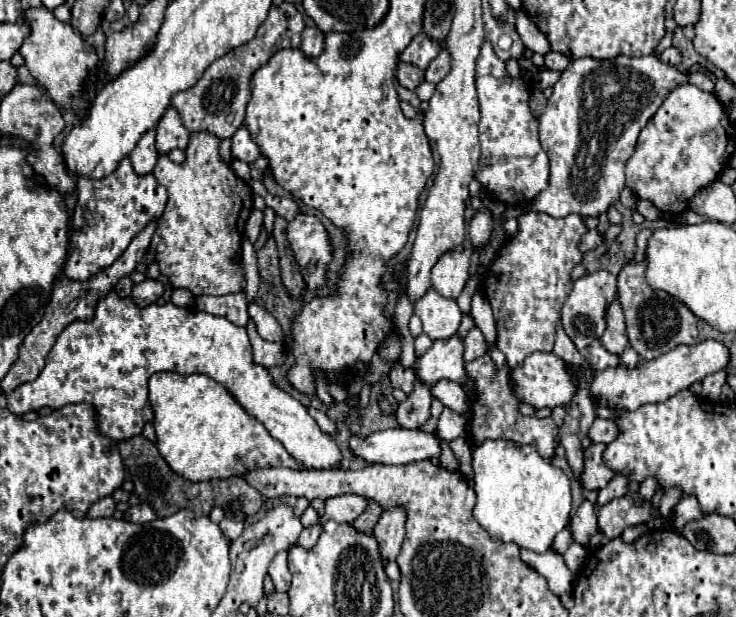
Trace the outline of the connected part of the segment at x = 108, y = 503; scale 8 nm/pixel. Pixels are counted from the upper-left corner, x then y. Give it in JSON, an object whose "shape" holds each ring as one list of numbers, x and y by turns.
{"shape":[[104,497,104,499,96,501,96,503,86,511,86,515,92,517,92,519,98,519,98,517,110,517,110,515,114,513,114,509,116,509,116,501,114,501,112,497]]}

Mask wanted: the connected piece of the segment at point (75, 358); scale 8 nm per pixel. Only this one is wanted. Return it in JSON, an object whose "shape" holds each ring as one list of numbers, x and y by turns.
{"shape":[[112,289,102,299,98,299,94,317,90,321,72,321,56,339,54,347,46,355,46,365,34,381,22,383,8,395,8,409,14,415,24,415,28,411,38,411,40,407,60,409,68,403,88,403,94,409,98,421,98,431,112,441,128,441,142,433,142,427,154,421,152,407,148,405,148,421,144,417,146,409,146,381,158,371,176,371,176,373,204,373,218,381,226,391,244,407,248,415,260,421,268,433,278,439,286,451,302,463,306,469,336,469,342,461,338,445,320,431,316,421,308,415,306,407,296,401,292,395,282,391,268,373,266,367,252,361,252,345,246,335,246,327,234,325,226,317,216,317,206,311,190,311,190,307,178,307,174,303,152,303,138,307,130,297,118,297]]}

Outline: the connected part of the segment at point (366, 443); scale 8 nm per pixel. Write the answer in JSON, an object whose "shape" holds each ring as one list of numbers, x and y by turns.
{"shape":[[386,429,374,431,366,437,352,435,349,447,356,457,364,459,368,465,404,465,440,457,438,439,432,433,424,433,418,429]]}

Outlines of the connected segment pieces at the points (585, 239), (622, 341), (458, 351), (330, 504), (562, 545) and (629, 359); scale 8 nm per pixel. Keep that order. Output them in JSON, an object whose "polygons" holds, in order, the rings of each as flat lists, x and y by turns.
{"polygons":[[[590,229,590,231,586,231,584,235,582,235,582,239,580,239,580,243,578,243,578,249,580,251,590,251,590,249,596,249,596,245,600,245,602,243,602,235,596,231,596,229]],[[614,299,608,307,608,313,606,313,606,321,608,321,608,327,604,331,604,335,600,337,602,345,612,351,612,353,622,353,626,347,628,347,628,337,626,337,626,323,624,323,624,313,622,313,622,307,620,307,620,301]],[[454,333,448,339,438,339,434,345,420,357,416,375,422,383,432,387,440,379,450,379,464,385,470,377,464,371,464,341]],[[340,495,324,501,324,513,320,517,320,523,326,521,338,521,338,523,352,523,364,509,366,509,366,497,360,495]],[[562,529,562,531,556,535,556,539,554,539,554,549,560,551,560,553,564,553,572,543,574,543,574,539,572,539,570,531,568,531,568,529]],[[628,347,628,349,620,355,620,367,632,369,632,367,636,367,638,363,640,363,640,357,638,357,638,353,636,353,632,347]]]}

